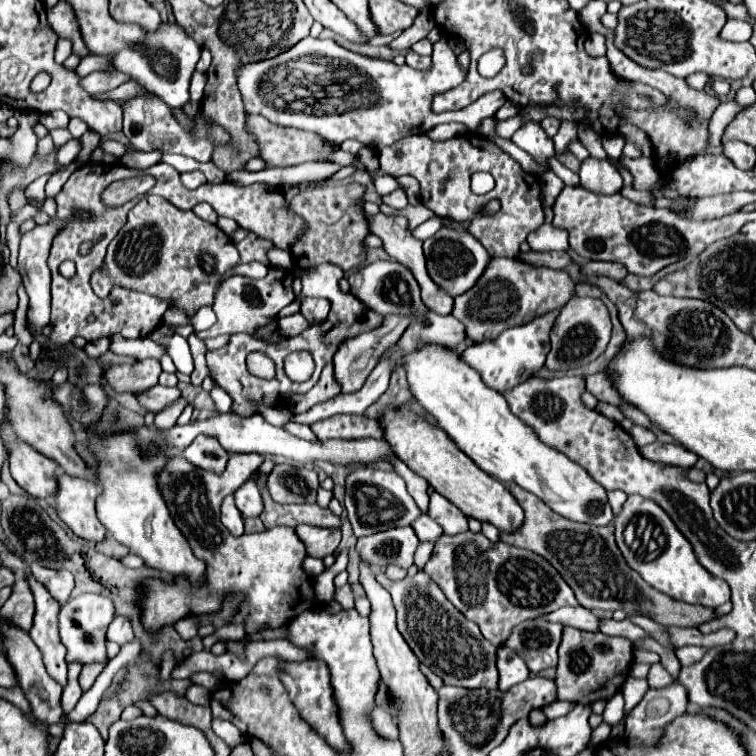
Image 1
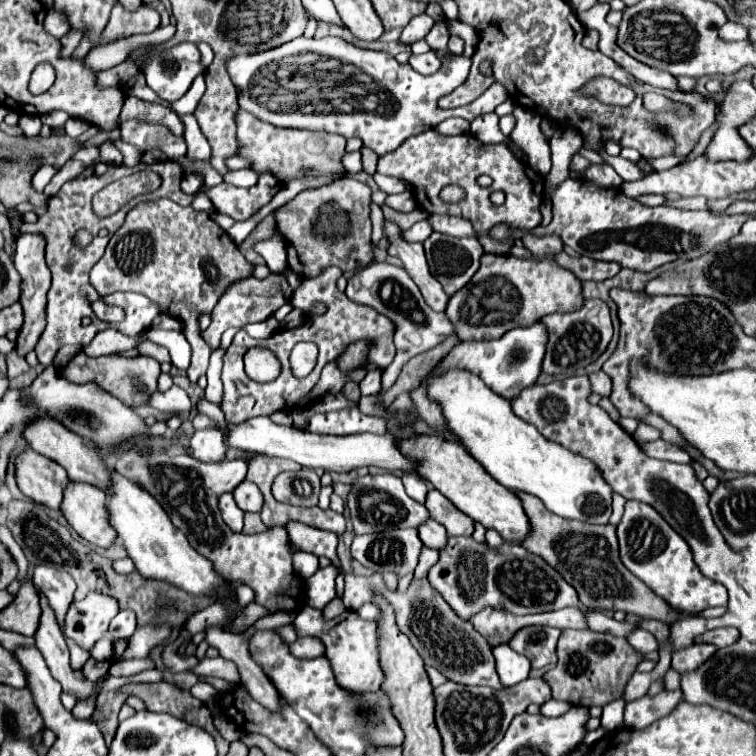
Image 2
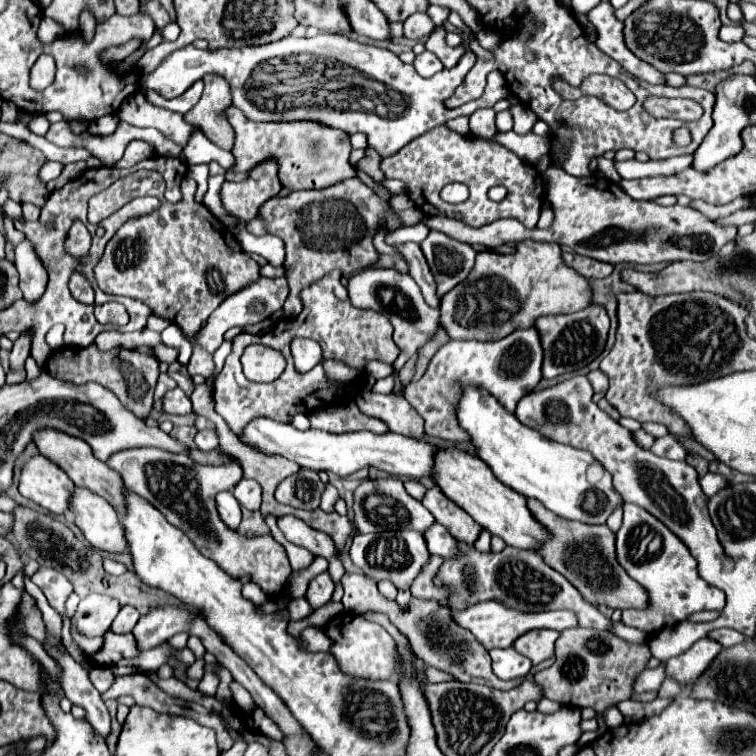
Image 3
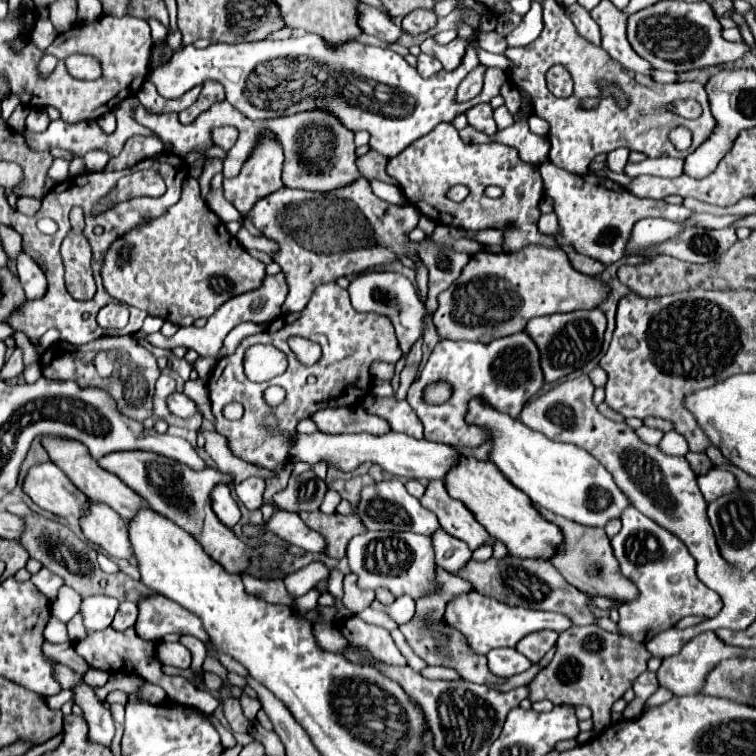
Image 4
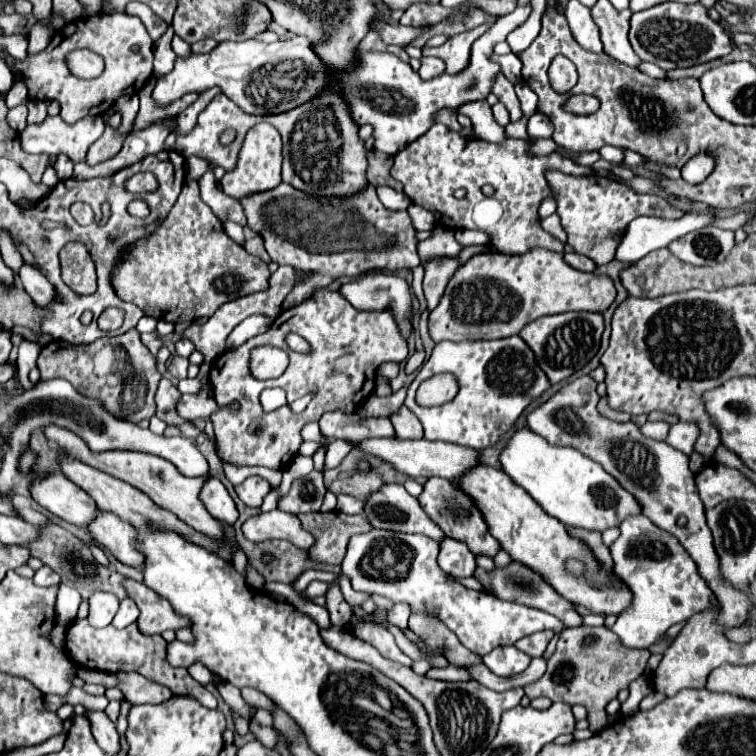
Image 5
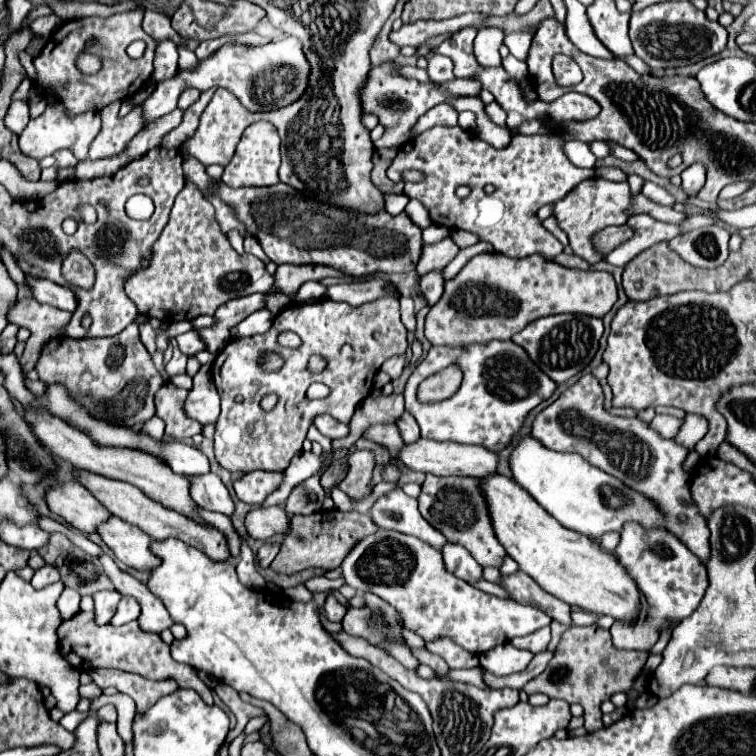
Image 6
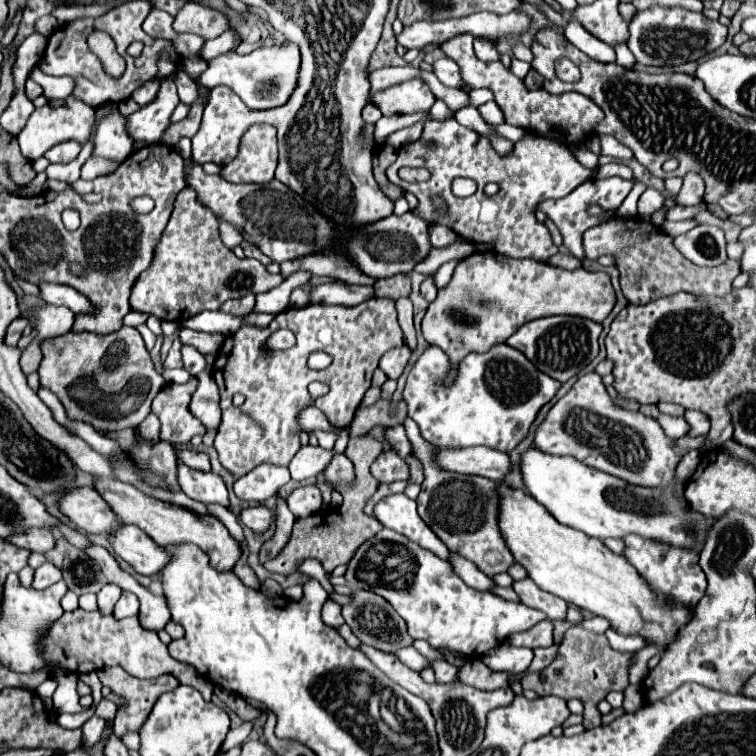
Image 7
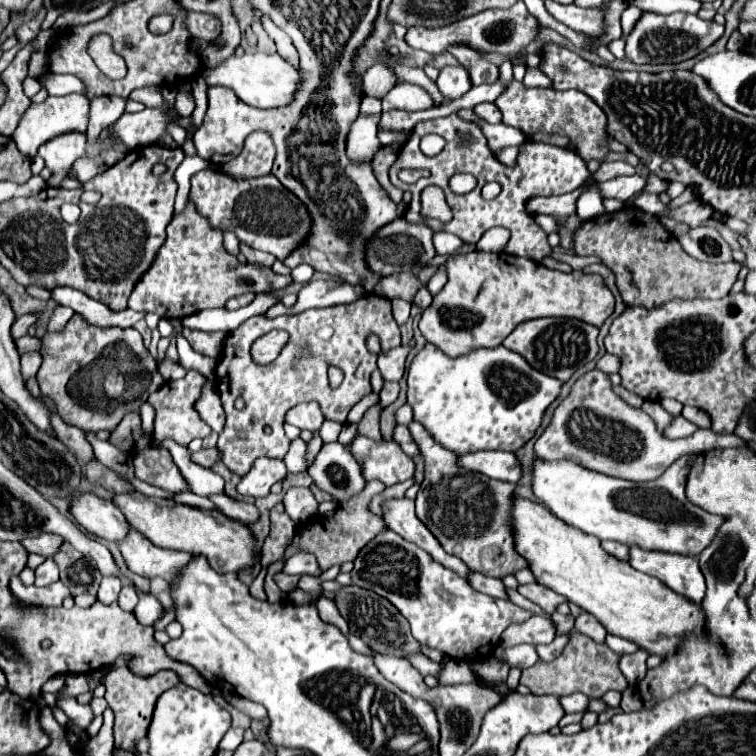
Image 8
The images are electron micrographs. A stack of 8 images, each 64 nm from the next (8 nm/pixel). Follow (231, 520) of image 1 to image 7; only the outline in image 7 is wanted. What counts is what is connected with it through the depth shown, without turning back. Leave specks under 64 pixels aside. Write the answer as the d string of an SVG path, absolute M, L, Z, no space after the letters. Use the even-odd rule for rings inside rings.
M180 464L178 480L180 480L180 488L186 492L188 498L198 502L216 502L226 508L230 506L224 480L218 474L200 472L200 470L188 468L186 464Z

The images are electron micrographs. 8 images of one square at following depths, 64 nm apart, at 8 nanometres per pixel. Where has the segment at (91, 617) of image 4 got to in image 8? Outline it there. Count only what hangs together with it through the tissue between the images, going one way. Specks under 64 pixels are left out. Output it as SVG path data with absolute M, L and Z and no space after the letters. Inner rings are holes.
M104 576L102 584L100 584L100 590L98 590L98 600L104 602L104 604L116 602L116 598L120 594L120 588L122 588L122 580L118 576Z

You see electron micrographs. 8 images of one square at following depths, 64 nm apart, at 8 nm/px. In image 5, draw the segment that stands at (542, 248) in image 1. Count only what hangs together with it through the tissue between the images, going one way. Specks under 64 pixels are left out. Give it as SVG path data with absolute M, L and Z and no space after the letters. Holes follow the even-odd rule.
M542 248L522 256L484 252L472 256L450 278L440 304L428 316L428 332L436 344L444 340L464 342L508 338L516 336L528 322L540 316L562 314L568 310L602 314L614 298L616 288L610 276L574 270L562 260L562 254ZM498 304L506 304L506 322L494 316Z

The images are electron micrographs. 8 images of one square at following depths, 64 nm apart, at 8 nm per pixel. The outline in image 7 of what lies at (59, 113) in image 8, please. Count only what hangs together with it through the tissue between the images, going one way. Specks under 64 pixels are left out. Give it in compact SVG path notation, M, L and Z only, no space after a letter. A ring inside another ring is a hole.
M68 96L64 100L50 100L46 106L36 108L26 126L16 134L20 150L24 156L28 156L30 160L40 158L48 148L52 148L52 144L60 144L64 140L76 140L83 146L91 136L92 128L95 124L95 110L86 105L82 100L76 99L76 96ZM60 102L60 104L58 104ZM60 112L60 116L58 116Z

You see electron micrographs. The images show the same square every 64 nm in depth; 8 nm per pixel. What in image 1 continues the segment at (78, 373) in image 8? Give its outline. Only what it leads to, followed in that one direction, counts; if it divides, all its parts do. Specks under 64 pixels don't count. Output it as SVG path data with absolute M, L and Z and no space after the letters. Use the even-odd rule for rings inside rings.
M146 358L134 364L114 364L110 370L104 370L104 378L114 392L140 394L158 384L160 372L160 362Z

